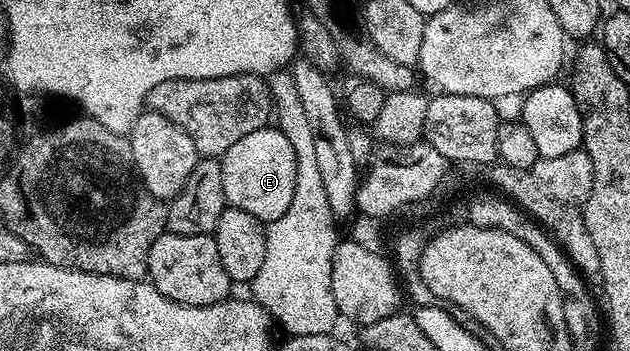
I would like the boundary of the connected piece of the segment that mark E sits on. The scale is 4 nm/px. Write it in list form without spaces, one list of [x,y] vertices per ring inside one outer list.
[[[277,127],[258,129],[245,139],[237,139],[221,157],[221,183],[230,208],[249,211],[257,220],[270,223],[281,219],[293,199],[297,179],[297,159],[289,139]]]

